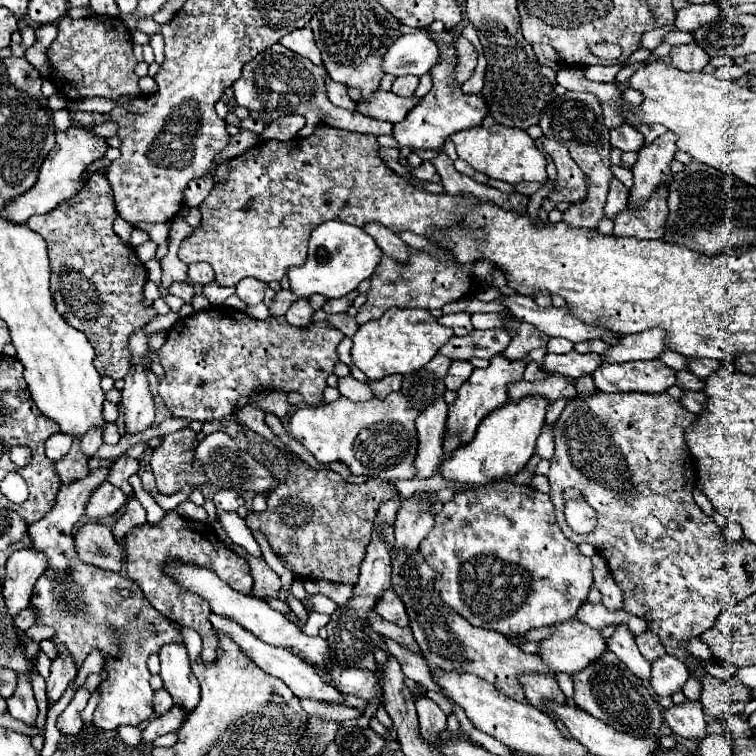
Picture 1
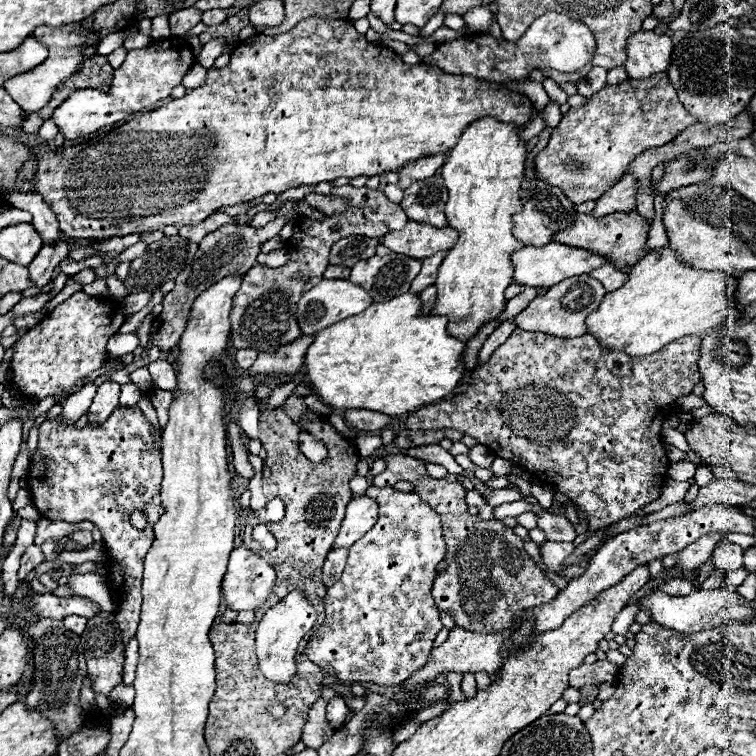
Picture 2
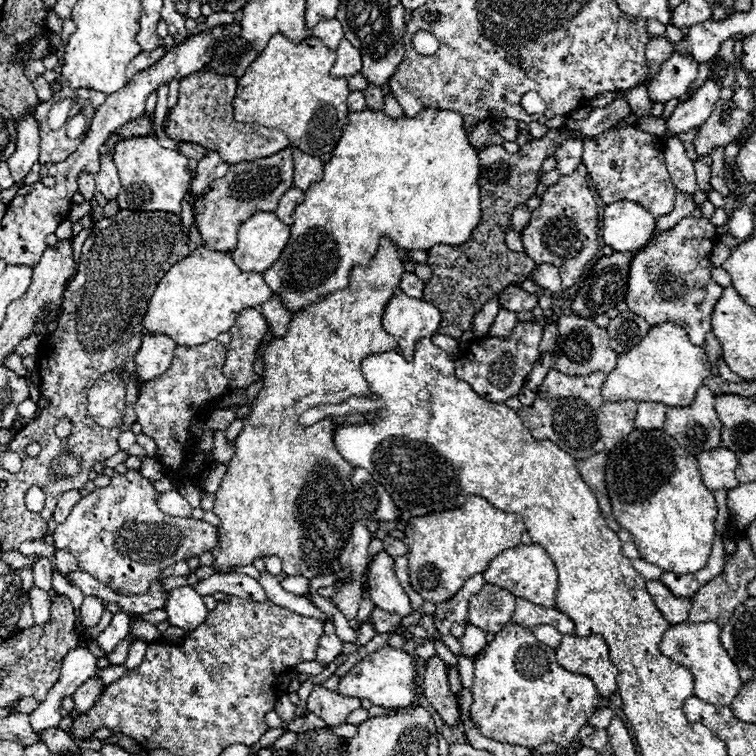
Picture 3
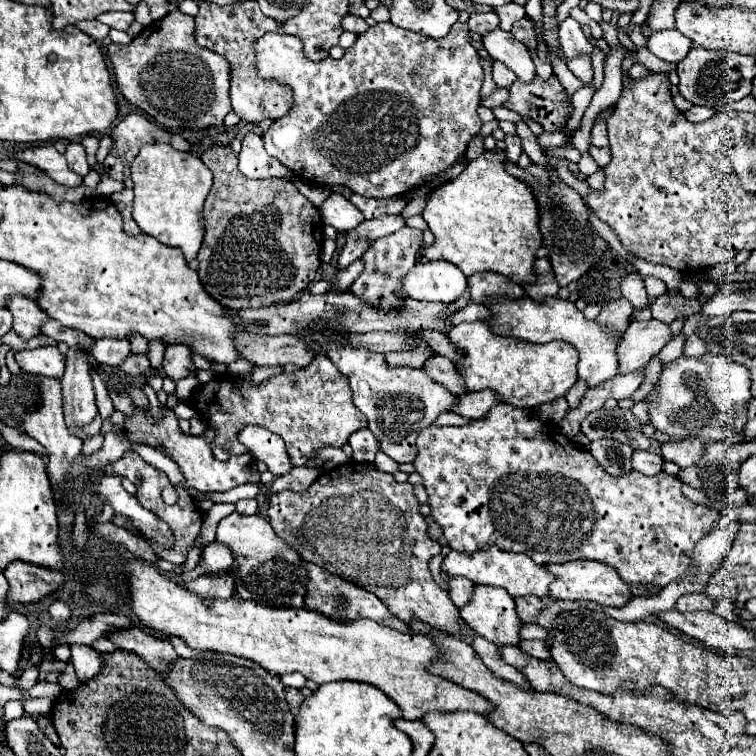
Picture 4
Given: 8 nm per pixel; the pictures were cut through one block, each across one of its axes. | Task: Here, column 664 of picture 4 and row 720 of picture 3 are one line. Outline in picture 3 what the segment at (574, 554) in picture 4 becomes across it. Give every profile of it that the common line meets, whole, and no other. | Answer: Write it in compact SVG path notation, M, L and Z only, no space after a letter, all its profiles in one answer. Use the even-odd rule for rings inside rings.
M512 622L474 656L474 686L470 690L474 696L470 718L478 730L486 738L526 748L546 742L568 746L600 700L588 676L562 668L554 648L536 640L530 628Z

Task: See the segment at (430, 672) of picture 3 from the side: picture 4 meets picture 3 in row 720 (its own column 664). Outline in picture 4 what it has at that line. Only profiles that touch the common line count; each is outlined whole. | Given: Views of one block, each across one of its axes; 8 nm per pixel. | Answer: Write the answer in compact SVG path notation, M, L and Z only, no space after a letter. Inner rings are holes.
M678 440L662 444L662 458L678 464L680 468L688 468L696 464L704 456L706 444L702 440Z

